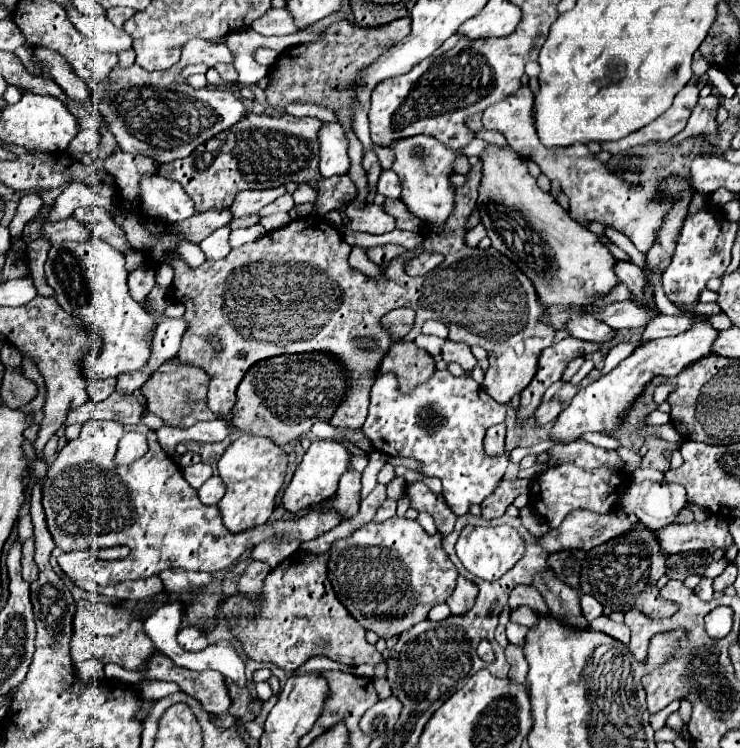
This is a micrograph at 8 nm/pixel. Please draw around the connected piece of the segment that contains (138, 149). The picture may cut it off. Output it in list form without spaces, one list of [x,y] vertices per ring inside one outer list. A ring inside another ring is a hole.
[[[192,39],[184,43],[182,57],[176,67],[168,71],[144,71],[140,65],[122,67],[116,65],[114,71],[102,81],[88,81],[96,109],[106,119],[108,129],[116,137],[122,151],[140,153],[152,157],[156,163],[170,163],[174,159],[184,159],[200,143],[212,139],[226,127],[238,123],[246,107],[234,93],[224,89],[194,89],[180,77],[182,69],[190,63],[207,61],[208,67],[216,63],[232,63],[232,51],[226,43],[208,43],[204,39]]]

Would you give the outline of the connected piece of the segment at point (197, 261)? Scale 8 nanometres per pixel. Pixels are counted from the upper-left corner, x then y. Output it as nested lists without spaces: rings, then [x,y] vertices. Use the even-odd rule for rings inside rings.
[[[182,241],[180,245],[178,245],[178,255],[190,265],[190,267],[198,267],[198,265],[202,265],[204,263],[204,253],[202,253],[202,249],[198,247],[198,245],[194,245],[194,243],[188,243],[188,241]]]

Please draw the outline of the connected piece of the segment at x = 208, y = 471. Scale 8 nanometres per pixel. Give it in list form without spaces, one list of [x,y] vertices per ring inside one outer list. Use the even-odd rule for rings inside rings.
[[[197,463],[183,468],[182,473],[186,481],[194,489],[199,489],[208,477],[212,477],[212,467],[208,464]]]

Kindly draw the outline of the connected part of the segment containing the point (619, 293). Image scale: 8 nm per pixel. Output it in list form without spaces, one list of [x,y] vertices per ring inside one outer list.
[[[620,283],[620,285],[616,285],[616,287],[612,289],[610,295],[598,299],[594,305],[608,305],[608,303],[612,303],[612,301],[626,301],[626,299],[632,299],[632,295],[630,295],[630,291],[626,289],[626,285]]]

